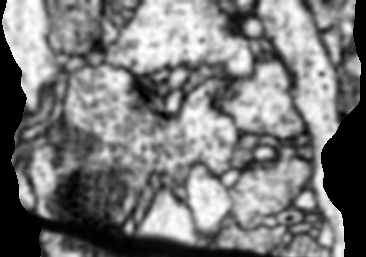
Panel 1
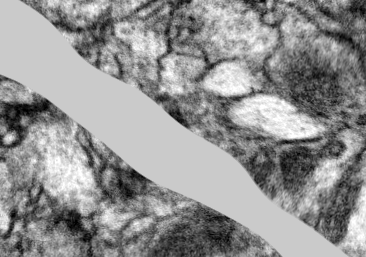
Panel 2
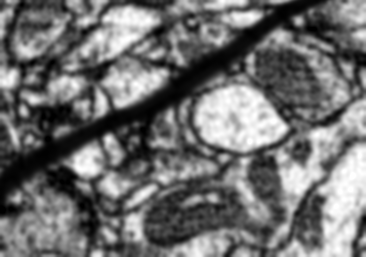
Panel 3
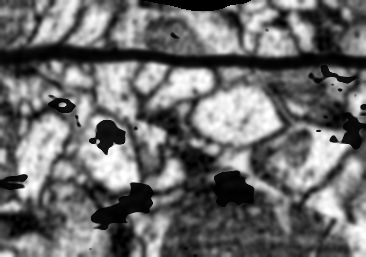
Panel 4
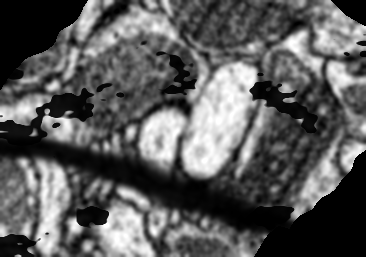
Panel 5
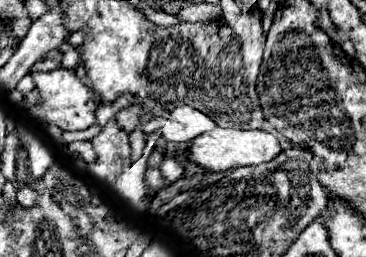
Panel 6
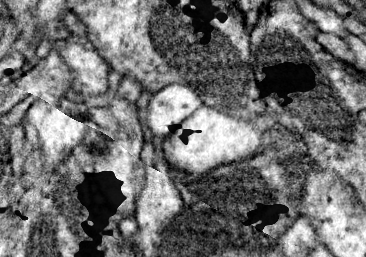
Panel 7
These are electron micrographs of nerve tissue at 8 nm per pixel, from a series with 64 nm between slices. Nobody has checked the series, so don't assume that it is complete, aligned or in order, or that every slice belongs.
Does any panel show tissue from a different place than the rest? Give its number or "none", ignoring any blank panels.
none

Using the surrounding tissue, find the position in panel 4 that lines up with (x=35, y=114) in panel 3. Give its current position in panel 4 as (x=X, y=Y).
(x=36, y=81)

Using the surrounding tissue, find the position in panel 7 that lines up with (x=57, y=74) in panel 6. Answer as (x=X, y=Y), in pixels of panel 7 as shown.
(x=71, y=41)

